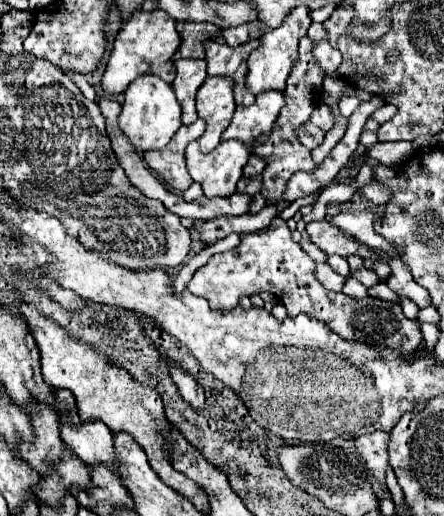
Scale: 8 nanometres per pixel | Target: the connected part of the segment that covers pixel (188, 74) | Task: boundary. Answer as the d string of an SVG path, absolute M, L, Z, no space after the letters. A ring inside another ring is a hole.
M176 60L176 78L172 82L176 98L180 100L184 120L182 124L192 124L198 118L196 112L196 92L206 80L206 60Z

